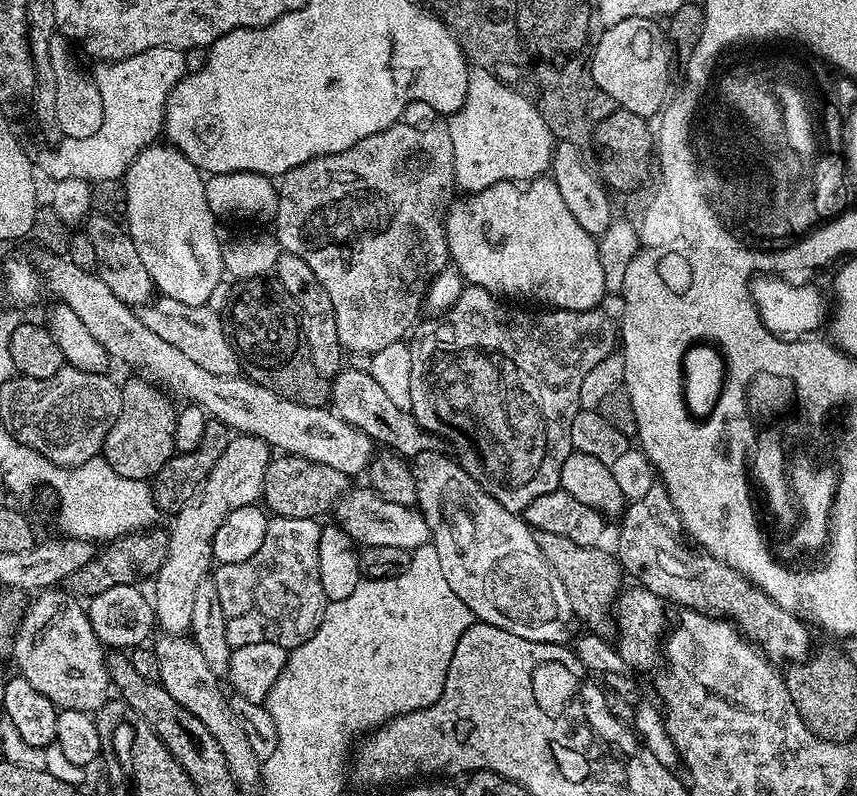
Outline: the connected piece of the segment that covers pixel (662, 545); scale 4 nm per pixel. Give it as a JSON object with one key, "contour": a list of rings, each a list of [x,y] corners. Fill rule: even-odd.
{"contour":[[[657,482],[646,493],[646,498],[631,501],[625,507],[620,522],[620,537],[616,540],[614,555],[620,561],[621,569],[627,575],[629,572],[637,585],[649,588],[665,602],[673,600],[681,604],[681,609],[735,622],[744,635],[773,662],[791,666],[808,659],[814,643],[805,621],[798,619],[790,610],[782,610],[773,597],[736,568],[726,566],[713,556],[684,548],[680,516],[663,484]],[[660,552],[669,552],[672,560],[660,560]]]}

